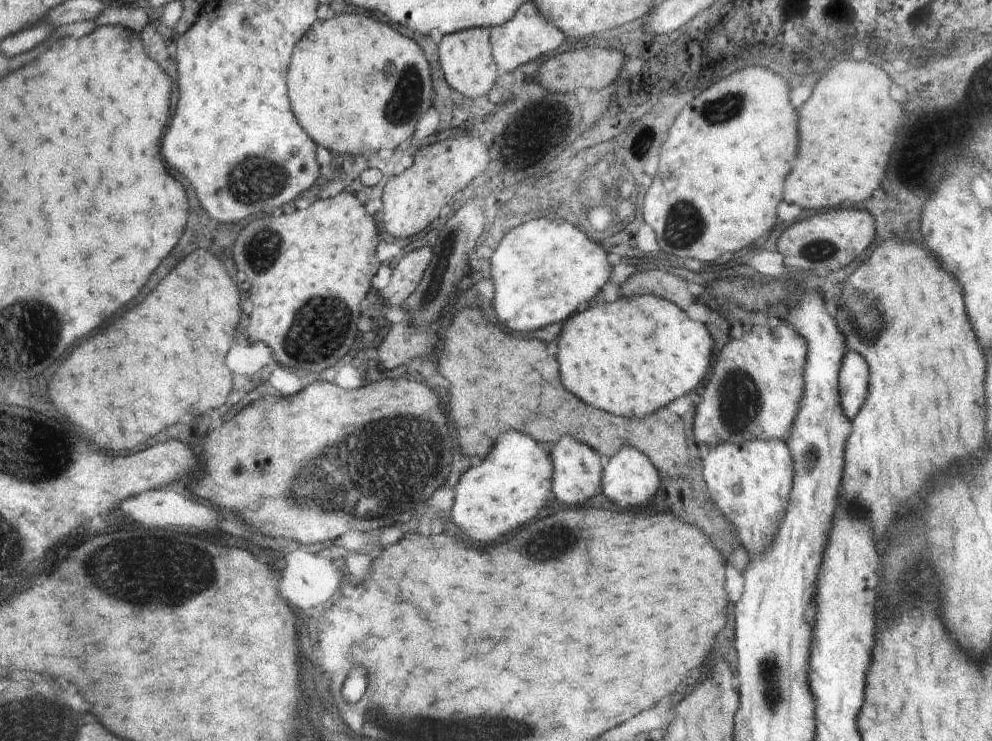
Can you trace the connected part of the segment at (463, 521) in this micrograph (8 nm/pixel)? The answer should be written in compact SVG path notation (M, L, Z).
M520 432L498 436L490 456L482 460L478 468L466 470L456 484L452 508L454 524L472 540L488 544L508 530L536 518L536 514L554 498L552 448L548 444L542 446Z

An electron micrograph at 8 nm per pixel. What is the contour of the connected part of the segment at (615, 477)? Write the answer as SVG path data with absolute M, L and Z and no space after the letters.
M622 447L610 459L605 458L602 466L601 490L610 502L618 504L620 508L638 508L655 500L660 488L661 472L643 452L634 447Z

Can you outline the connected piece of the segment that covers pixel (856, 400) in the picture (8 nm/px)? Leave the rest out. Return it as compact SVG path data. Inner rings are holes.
M847 351L839 372L840 404L852 420L862 408L869 391L869 366L863 356Z

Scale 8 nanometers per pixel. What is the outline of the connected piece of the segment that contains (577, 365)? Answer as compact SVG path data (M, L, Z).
M656 295L620 298L620 300L612 302L612 304L596 304L596 306L588 308L586 312L576 312L574 316L570 316L570 320L564 322L562 334L560 334L560 342L558 342L558 348L560 348L560 352L558 352L560 378L562 378L562 384L566 386L566 390L570 390L574 396L578 396L582 402L586 402L590 406L602 408L606 412L620 415L621 417L648 416L648 414L654 414L658 408L664 408L672 400L682 398L684 394L688 394L690 390L694 390L702 382L702 378L706 376L706 372L710 368L712 346L714 346L714 340L712 340L708 328L700 321L694 322L694 320L690 320L672 301L658 298Z

